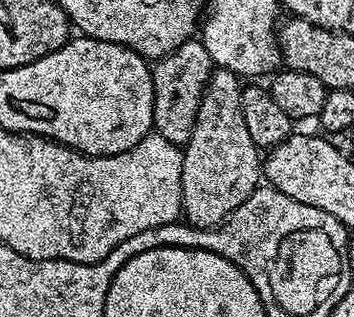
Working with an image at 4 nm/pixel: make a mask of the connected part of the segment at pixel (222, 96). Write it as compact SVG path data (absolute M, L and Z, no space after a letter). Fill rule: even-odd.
M214 70L199 105L195 129L184 144L181 209L184 222L192 227L220 227L262 182L263 159L247 133L247 121L243 121L242 86L235 72Z

